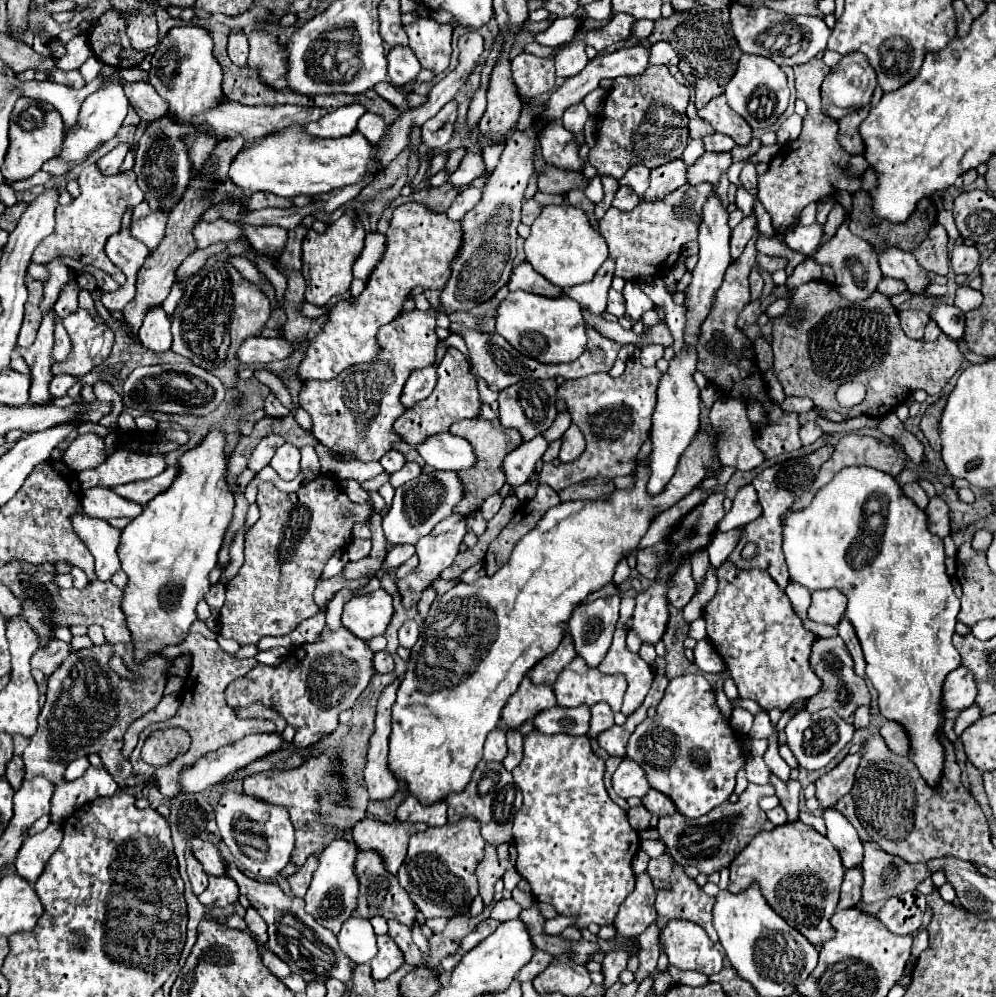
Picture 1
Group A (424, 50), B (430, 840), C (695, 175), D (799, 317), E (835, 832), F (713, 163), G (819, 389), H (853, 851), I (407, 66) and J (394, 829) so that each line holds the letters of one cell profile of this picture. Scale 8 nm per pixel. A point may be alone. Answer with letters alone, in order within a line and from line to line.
A
B
C F
D G
E H
I
J

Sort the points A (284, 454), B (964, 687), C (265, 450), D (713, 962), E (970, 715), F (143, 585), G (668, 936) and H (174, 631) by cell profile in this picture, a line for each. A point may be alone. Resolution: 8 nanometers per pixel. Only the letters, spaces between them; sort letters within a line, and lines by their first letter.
A
B
C
D G
E
F H

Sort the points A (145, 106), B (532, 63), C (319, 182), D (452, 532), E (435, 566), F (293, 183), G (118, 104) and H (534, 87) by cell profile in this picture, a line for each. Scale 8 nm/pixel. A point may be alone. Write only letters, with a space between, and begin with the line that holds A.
A
B H
C F
D E
G

